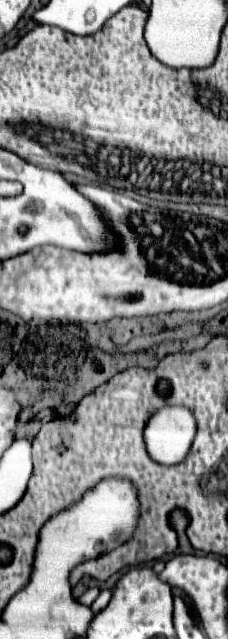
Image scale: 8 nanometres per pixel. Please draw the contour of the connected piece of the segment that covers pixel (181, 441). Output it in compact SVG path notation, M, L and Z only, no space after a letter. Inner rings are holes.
M163 406L147 418L143 430L149 458L161 466L181 464L193 444L197 422L185 406Z

